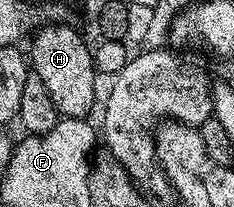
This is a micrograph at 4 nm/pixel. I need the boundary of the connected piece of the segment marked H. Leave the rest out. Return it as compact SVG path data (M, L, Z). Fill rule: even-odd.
M70 23L43 24L33 37L34 42L28 48L28 61L32 72L40 75L44 87L48 87L48 95L52 95L52 103L58 114L62 117L89 118L89 113L94 109L94 96L98 93L100 80L91 46L86 46L85 39Z

